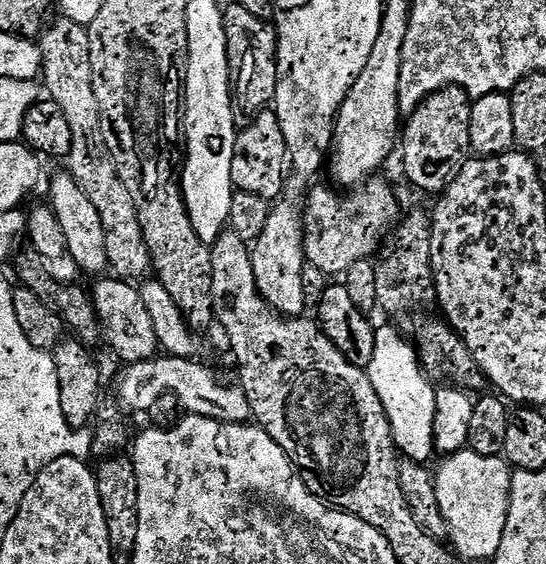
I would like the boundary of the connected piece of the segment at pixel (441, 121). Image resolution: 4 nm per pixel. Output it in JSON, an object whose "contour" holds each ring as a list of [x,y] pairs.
{"contour":[[[446,89],[444,92],[435,92],[417,108],[412,116],[408,117],[407,127],[403,132],[403,148],[405,144],[405,176],[417,188],[425,192],[444,190],[448,187],[455,173],[466,163],[467,154],[470,151],[469,142],[469,119],[470,105],[467,103],[467,96],[460,89]]]}

